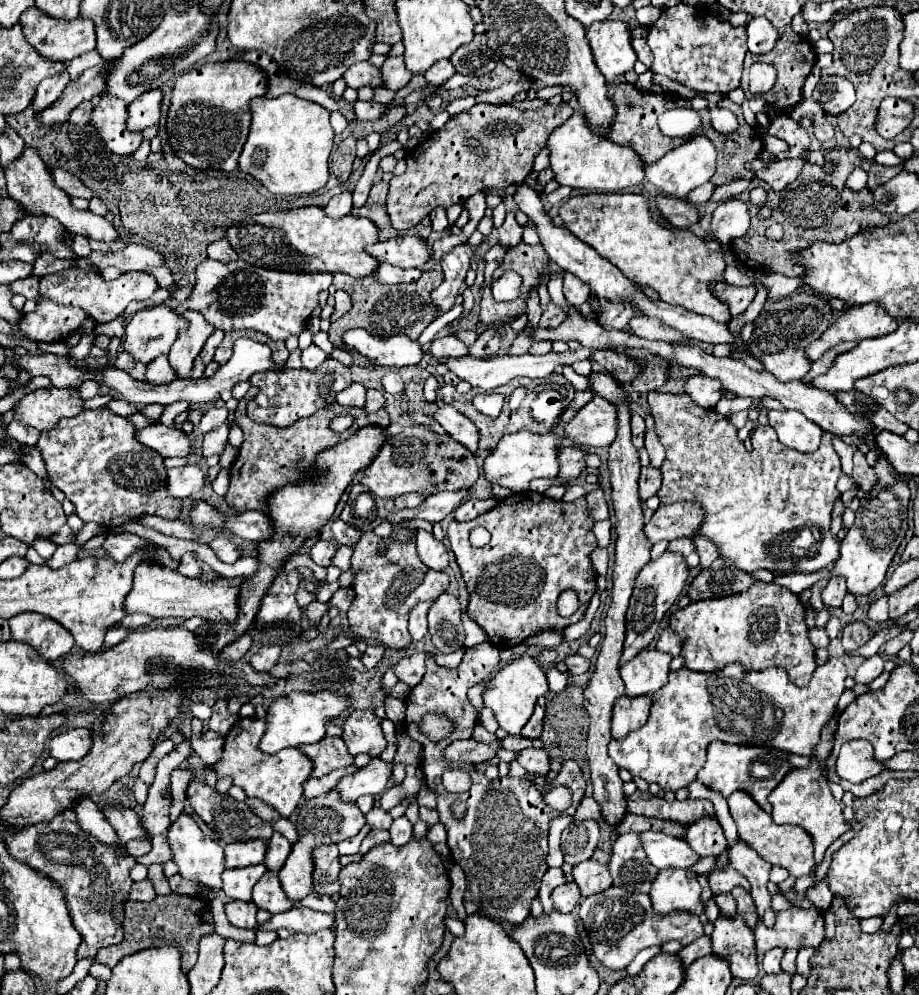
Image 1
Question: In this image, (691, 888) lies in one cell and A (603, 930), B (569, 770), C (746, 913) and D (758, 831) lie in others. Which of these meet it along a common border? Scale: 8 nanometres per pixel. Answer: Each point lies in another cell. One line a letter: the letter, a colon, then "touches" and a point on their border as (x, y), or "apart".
A: touches (669, 913)
B: apart
C: apart
D: apart

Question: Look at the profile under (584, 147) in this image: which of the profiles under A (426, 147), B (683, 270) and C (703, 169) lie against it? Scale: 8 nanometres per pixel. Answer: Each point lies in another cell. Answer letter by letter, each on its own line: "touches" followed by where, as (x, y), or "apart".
A: touches (555, 127)
B: touches (613, 191)
C: touches (643, 172)

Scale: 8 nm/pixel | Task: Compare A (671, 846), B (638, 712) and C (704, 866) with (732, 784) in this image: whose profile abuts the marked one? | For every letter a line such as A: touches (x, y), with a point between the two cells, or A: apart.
A: apart
B: apart
C: apart

